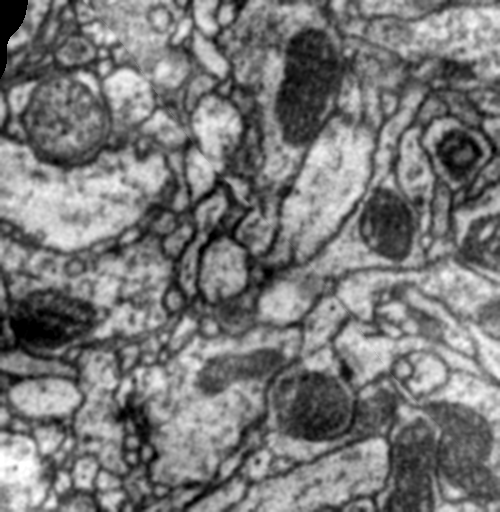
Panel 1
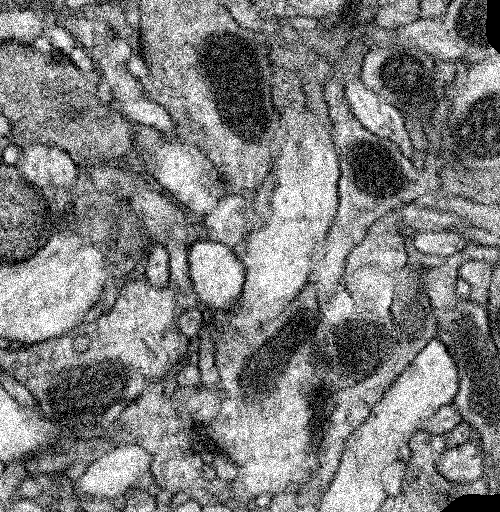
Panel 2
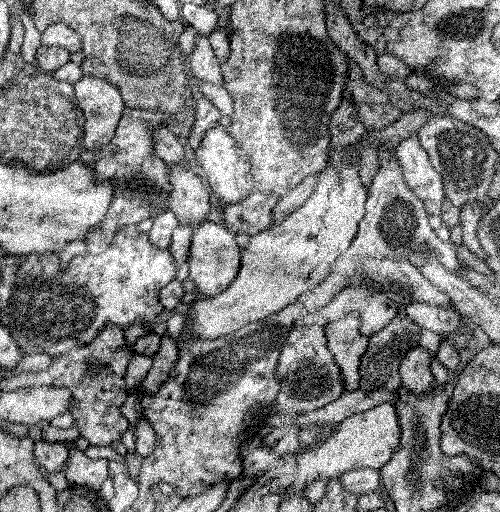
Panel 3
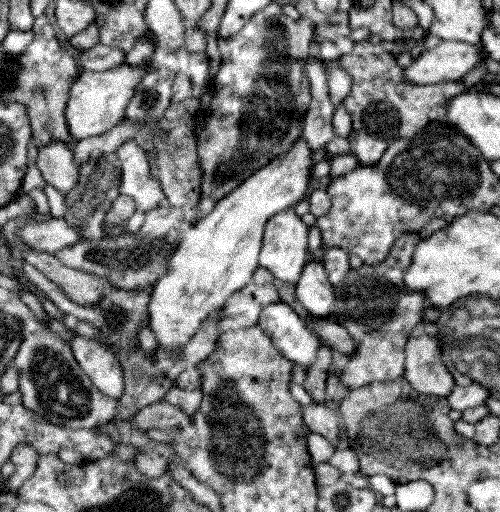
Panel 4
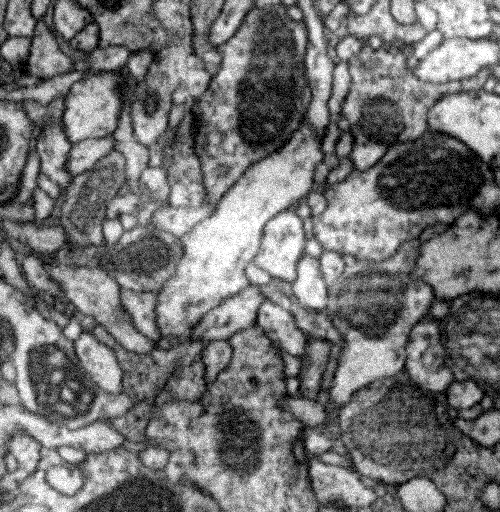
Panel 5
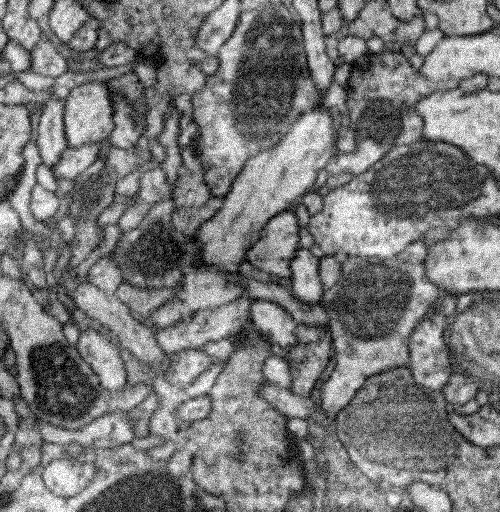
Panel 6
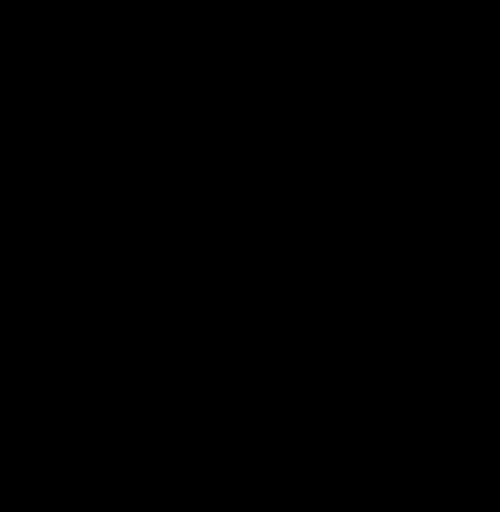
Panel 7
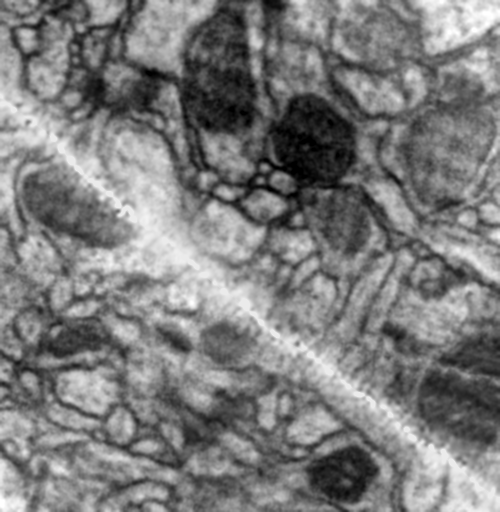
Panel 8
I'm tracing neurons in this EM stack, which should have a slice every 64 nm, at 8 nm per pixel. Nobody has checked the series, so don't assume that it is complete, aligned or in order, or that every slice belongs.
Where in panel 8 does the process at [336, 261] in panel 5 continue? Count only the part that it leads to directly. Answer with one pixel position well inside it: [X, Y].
[282, 181]

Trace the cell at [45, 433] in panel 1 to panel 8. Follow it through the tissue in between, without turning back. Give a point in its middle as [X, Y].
[27, 38]

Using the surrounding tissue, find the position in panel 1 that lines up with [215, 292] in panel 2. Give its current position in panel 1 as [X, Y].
[217, 287]

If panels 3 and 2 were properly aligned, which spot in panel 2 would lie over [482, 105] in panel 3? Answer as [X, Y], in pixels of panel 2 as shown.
[407, 28]

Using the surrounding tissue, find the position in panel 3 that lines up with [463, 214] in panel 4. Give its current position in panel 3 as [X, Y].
[33, 254]

